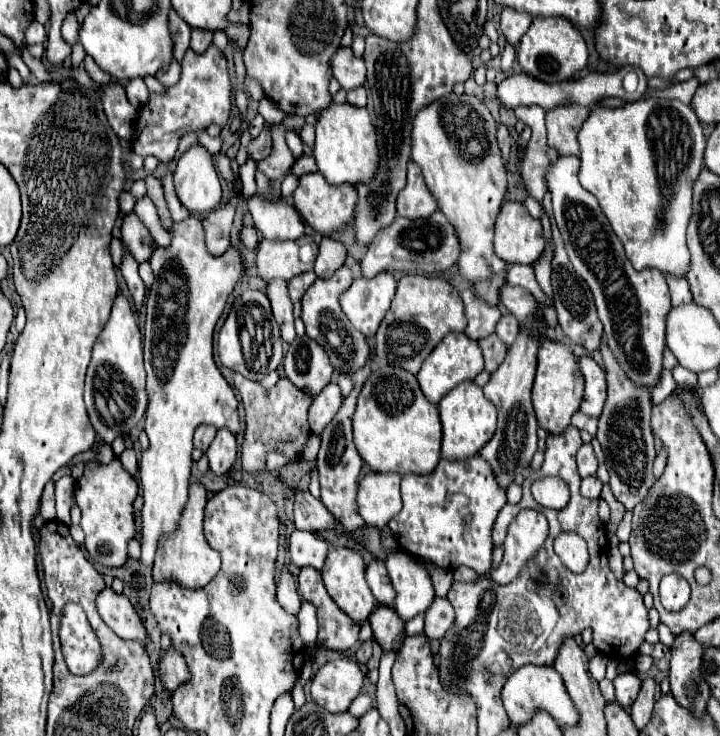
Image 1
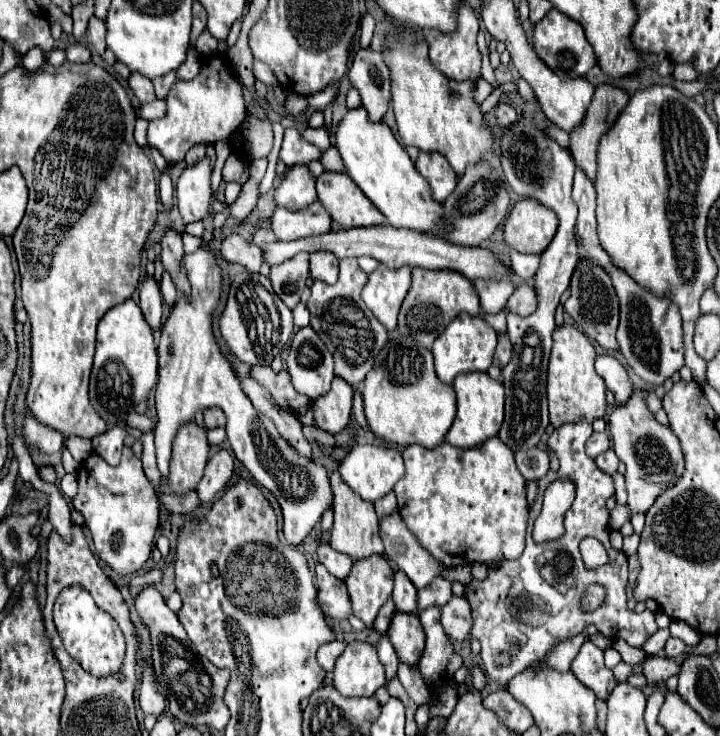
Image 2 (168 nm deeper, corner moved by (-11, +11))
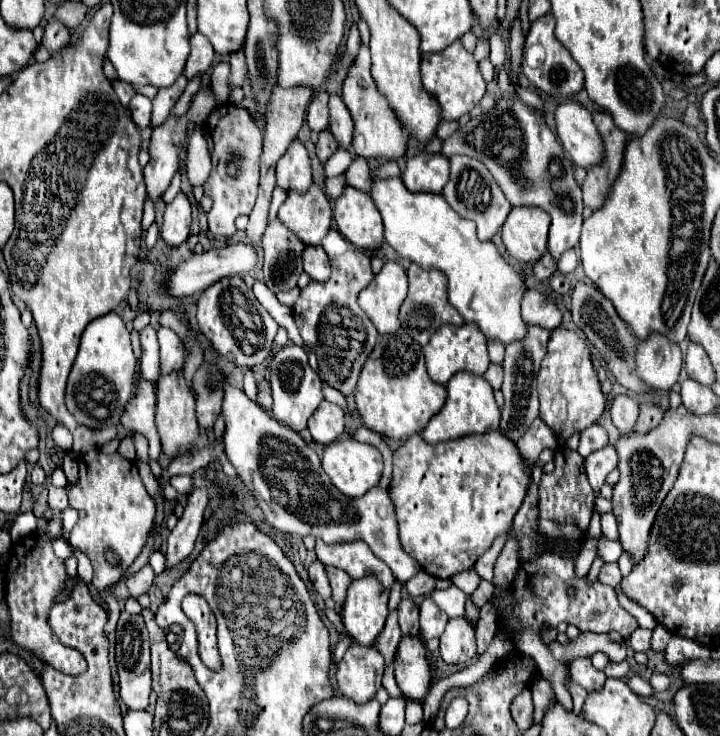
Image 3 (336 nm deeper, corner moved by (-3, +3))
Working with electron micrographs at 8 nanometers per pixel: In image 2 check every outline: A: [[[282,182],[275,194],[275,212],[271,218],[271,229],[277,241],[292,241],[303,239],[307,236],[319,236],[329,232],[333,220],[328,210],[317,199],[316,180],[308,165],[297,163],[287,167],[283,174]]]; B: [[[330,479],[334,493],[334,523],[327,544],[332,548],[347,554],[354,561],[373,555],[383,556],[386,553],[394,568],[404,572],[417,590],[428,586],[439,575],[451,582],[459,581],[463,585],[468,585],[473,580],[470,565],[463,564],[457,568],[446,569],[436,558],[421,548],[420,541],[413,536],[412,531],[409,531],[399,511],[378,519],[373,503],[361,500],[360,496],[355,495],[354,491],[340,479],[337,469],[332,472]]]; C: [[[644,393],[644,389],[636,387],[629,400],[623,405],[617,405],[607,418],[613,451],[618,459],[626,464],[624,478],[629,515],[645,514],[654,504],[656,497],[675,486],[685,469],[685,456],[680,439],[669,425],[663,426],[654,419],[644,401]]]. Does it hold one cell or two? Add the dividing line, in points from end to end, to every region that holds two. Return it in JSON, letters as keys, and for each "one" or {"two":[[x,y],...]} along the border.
{"A":{"two":[[317,199],[301,209],[277,207]]},"B":{"two":[[379,519],[378,534],[385,552]]},"C":"one"}

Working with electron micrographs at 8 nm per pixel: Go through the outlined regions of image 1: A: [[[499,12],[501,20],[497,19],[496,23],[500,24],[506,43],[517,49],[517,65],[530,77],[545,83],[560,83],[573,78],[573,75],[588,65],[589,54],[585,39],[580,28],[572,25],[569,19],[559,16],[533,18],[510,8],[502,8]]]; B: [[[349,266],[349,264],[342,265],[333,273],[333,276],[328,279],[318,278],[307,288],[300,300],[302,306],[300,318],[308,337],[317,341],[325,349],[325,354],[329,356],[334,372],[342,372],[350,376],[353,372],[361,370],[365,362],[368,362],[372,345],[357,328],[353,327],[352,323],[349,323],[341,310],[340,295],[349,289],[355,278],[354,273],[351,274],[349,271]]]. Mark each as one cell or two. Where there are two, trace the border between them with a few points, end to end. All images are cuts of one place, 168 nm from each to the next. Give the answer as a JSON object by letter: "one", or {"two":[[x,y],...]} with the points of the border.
{"A":{"two":[[533,18],[526,31],[520,37],[517,48]]},"B":"one"}

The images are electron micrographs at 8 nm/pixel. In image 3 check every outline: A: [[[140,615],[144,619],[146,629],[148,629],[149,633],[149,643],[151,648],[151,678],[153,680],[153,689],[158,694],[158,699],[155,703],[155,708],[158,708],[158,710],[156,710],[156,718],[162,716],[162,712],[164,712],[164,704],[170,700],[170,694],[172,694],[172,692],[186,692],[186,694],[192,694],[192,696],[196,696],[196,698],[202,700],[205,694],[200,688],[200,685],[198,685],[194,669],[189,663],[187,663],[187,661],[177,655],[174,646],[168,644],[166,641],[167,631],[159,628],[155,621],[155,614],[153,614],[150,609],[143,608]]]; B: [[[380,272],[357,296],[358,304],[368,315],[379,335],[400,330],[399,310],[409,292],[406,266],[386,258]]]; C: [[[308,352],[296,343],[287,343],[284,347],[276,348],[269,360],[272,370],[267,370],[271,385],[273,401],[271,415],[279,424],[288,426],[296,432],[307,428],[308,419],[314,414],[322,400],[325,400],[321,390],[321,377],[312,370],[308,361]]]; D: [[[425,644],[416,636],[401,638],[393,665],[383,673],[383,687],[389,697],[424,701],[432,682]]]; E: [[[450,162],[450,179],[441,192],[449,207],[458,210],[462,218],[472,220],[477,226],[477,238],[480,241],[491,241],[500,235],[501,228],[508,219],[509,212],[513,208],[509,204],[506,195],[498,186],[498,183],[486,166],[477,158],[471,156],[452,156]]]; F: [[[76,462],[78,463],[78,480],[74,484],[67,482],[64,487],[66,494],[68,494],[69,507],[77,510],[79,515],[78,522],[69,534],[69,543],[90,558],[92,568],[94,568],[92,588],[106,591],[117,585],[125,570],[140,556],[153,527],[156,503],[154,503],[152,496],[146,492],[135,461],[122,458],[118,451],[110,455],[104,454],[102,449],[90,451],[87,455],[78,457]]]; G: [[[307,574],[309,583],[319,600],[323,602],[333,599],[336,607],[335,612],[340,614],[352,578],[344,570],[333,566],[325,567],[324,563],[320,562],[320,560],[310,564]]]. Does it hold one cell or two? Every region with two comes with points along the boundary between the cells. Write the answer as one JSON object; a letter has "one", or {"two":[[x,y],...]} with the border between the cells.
{"A":"one","B":"one","C":"one","D":{"two":[[393,665],[392,673],[395,682],[405,698]]},"E":"one","F":"one","G":{"two":[[325,567],[324,573],[329,581],[332,598]]}}

